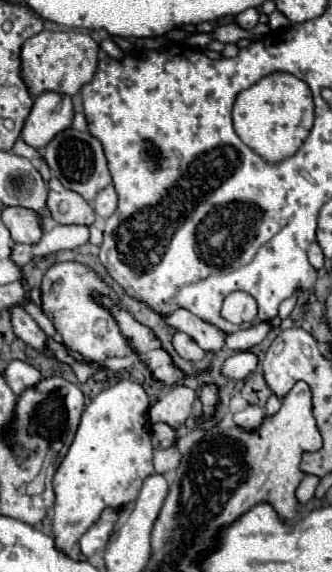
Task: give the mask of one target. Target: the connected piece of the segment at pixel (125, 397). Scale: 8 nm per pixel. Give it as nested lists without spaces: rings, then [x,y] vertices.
[[[119,381],[105,391],[101,391],[83,411],[79,429],[75,433],[75,439],[69,447],[69,453],[61,461],[55,477],[53,477],[53,489],[55,489],[55,517],[53,517],[53,533],[55,533],[55,545],[71,555],[75,551],[75,543],[79,541],[79,535],[87,531],[91,525],[95,525],[105,511],[105,507],[125,507],[133,503],[141,491],[143,481],[155,473],[153,469],[153,447],[151,447],[151,433],[147,431],[147,409],[149,409],[149,397],[145,389],[135,381]]]

